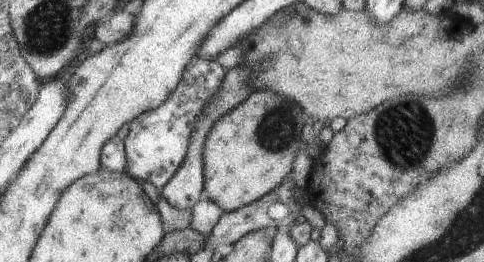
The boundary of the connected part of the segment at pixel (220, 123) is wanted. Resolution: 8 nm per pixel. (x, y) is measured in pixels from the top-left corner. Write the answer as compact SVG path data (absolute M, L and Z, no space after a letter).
M271 88L253 91L245 101L223 114L211 126L204 141L204 189L211 201L219 204L224 212L230 212L257 201L275 189L291 171L293 160L301 147L301 130L308 120L295 100L291 101Z

